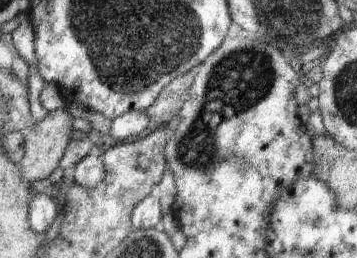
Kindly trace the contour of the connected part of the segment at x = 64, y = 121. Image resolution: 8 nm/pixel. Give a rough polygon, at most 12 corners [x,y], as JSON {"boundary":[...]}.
{"boundary":[[63,107],[26,132],[29,185],[62,165],[73,128]]}

